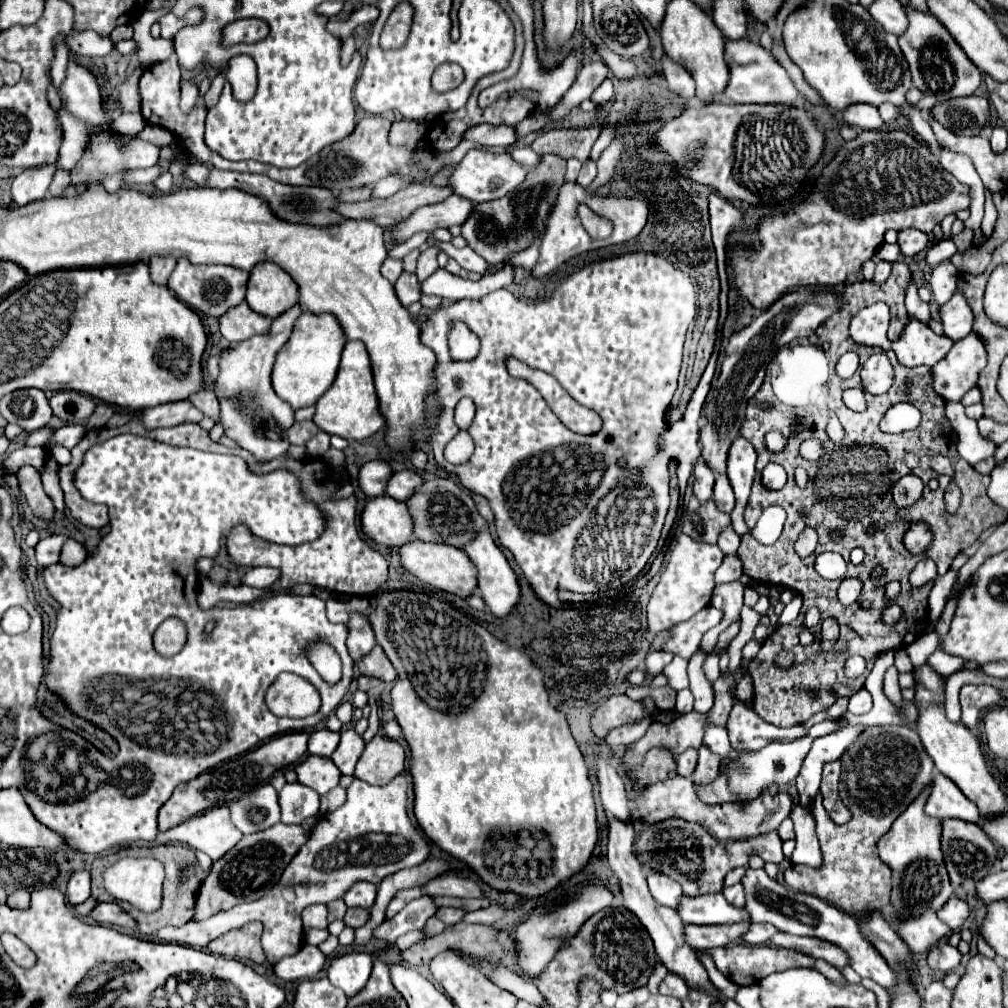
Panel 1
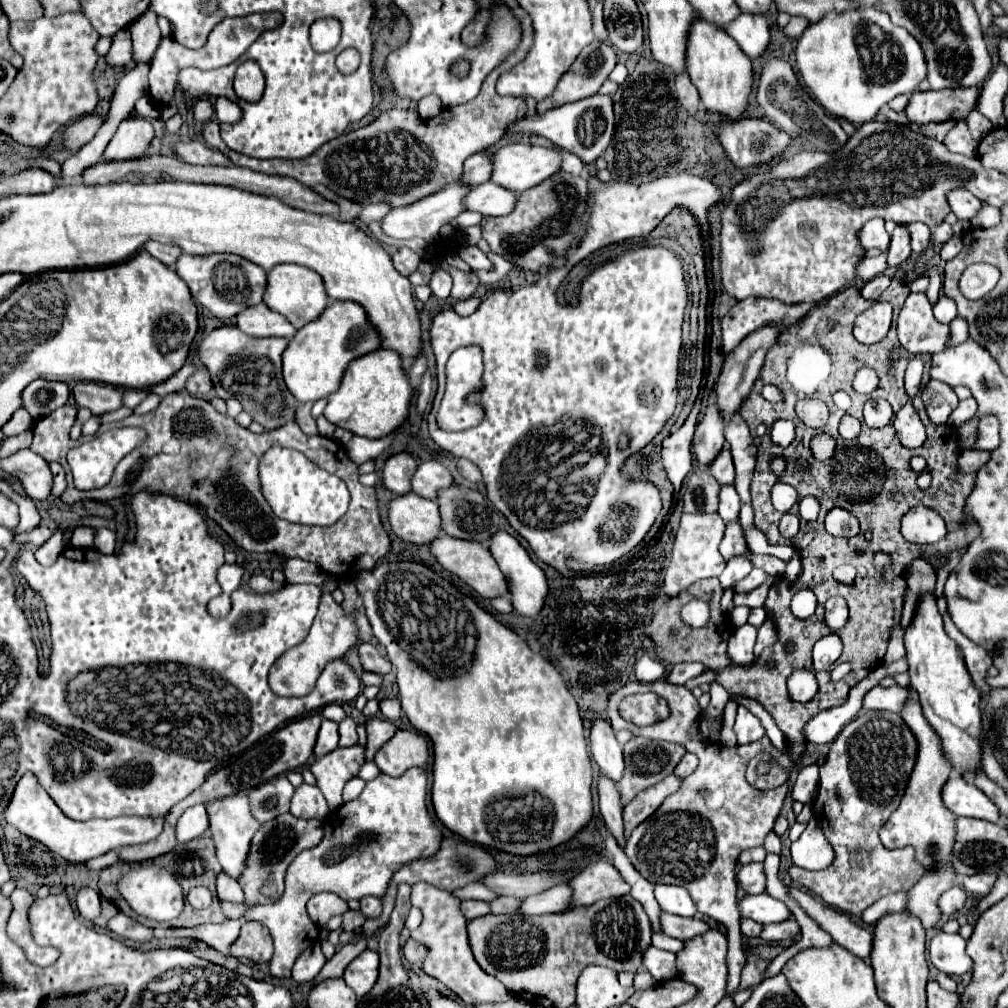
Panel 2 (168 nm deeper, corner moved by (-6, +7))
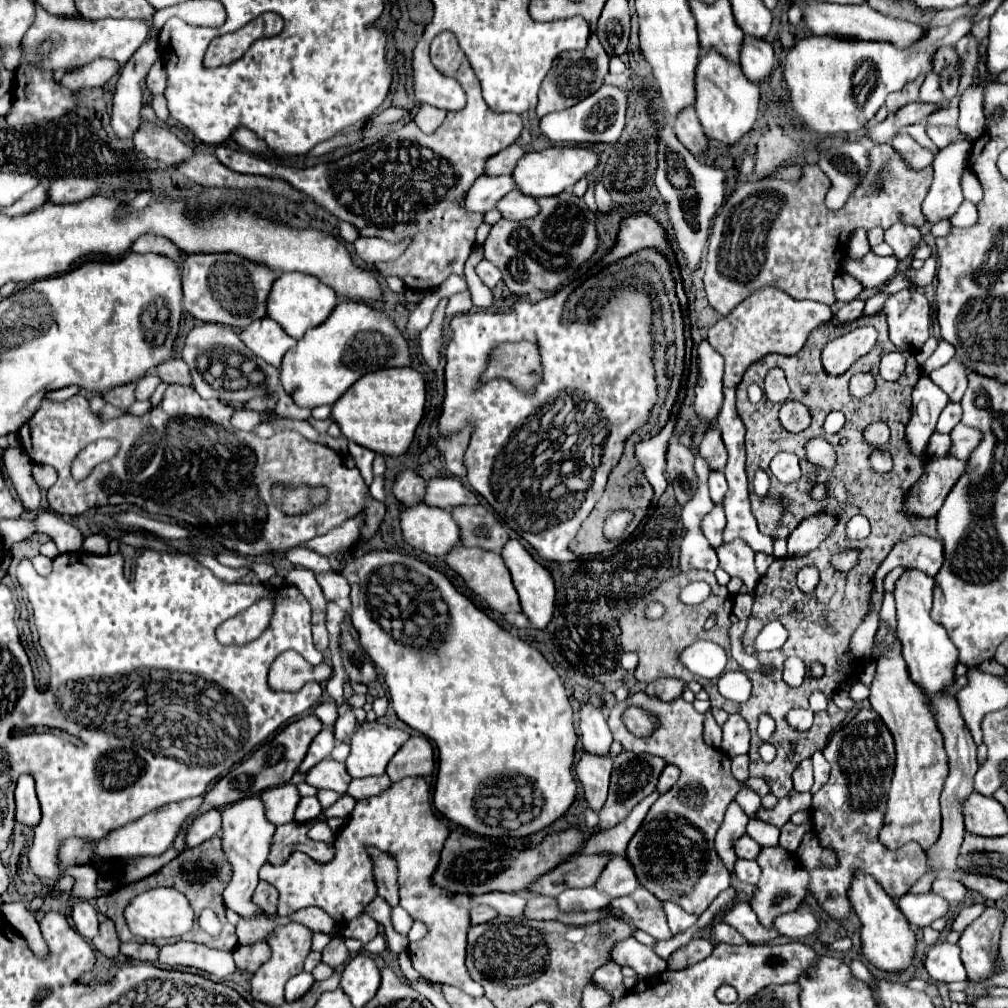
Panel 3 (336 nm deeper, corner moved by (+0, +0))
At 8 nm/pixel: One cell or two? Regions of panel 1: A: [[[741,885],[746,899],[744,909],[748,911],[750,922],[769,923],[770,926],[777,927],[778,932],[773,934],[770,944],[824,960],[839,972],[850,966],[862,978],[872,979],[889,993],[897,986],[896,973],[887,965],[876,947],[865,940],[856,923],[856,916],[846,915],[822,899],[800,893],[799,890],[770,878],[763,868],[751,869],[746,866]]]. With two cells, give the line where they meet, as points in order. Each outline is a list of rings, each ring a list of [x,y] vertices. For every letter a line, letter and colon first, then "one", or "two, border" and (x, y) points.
A: two, border (778, 931), (813, 936), (831, 941), (846, 953), (850, 965)

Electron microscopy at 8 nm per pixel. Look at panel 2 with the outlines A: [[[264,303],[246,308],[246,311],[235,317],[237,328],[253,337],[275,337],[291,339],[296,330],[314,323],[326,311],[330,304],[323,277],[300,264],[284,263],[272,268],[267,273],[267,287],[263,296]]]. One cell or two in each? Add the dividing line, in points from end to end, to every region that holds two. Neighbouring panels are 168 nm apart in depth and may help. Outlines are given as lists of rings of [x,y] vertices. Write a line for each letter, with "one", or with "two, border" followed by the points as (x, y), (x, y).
A: two, border (264, 303), (280, 313), (296, 329)

